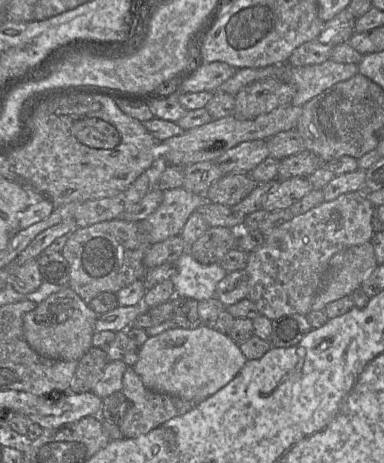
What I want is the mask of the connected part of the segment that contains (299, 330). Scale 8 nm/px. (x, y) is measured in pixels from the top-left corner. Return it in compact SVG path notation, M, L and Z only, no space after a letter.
M288 314L272 320L271 347L288 348L297 345L311 330L306 315Z

